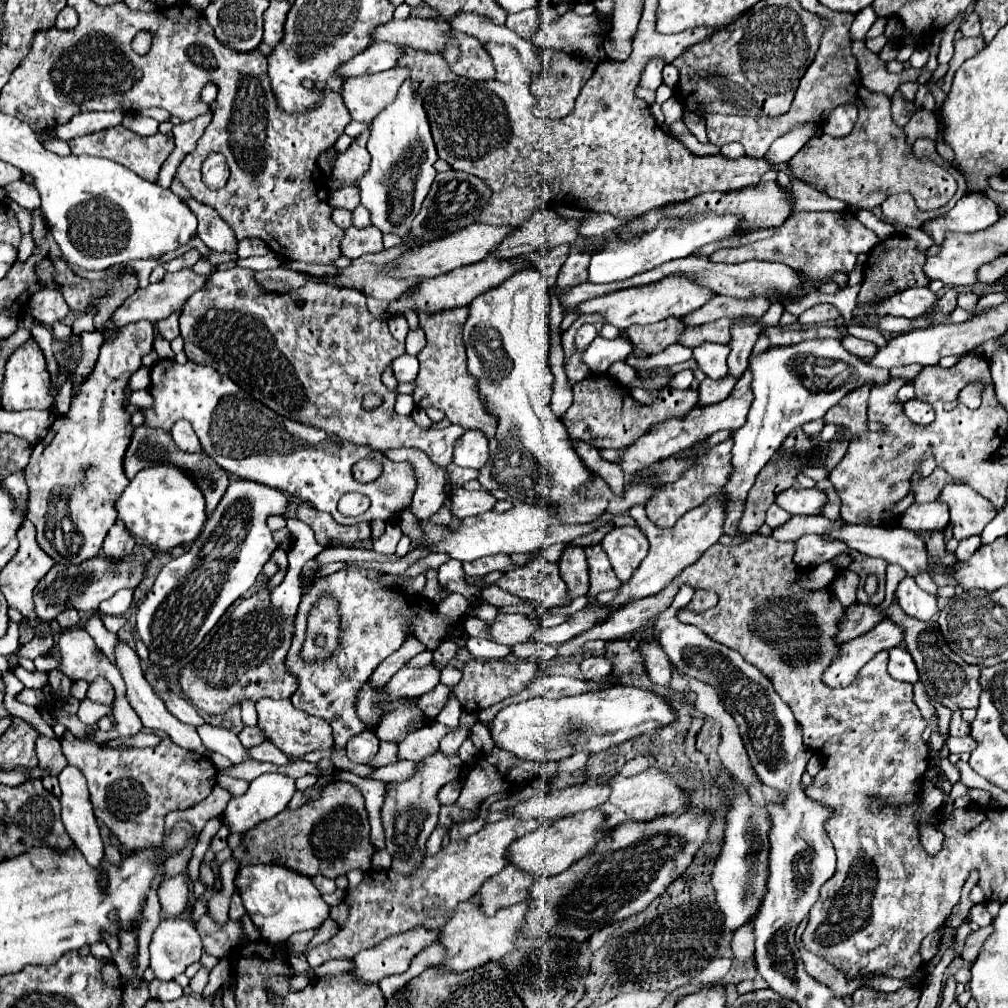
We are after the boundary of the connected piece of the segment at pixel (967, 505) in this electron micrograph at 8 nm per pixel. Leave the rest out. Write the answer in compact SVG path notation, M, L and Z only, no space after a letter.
M948 484L944 486L940 502L946 502L950 506L950 522L952 532L956 540L980 536L984 526L996 516L998 510L994 510L992 502L978 496L970 486L960 484Z

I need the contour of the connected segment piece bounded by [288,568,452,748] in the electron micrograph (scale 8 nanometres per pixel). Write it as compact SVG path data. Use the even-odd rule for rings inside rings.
M346 568L344 572L324 576L302 596L296 616L296 634L290 646L288 666L290 672L298 678L300 686L292 695L291 701L300 710L324 718L332 726L334 748L344 748L348 738L366 730L366 724L356 714L358 692L374 672L374 668L402 646L406 634L412 632L426 644L428 650L436 650L452 630L452 624L436 612L436 606L432 602L416 596L406 596L404 592L384 590L382 586L378 586L378 582L374 582L374 578L378 578L378 572L360 568ZM322 594L332 594L338 602L340 646L324 662L308 662L300 654L306 638L306 620Z

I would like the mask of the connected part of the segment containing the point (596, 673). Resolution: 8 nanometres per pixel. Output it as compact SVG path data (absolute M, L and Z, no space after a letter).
M592 656L582 660L582 674L586 680L598 680L612 674L612 662L606 656Z

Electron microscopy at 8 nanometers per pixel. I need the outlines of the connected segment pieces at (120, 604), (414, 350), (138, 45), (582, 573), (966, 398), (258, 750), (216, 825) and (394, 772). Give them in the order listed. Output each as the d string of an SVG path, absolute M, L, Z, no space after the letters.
M120 590L112 598L100 602L98 610L102 614L114 614L114 616L124 616L132 604L132 592L134 590Z
M422 328L414 330L414 332L408 332L408 338L406 338L406 352L416 356L422 348L424 348L424 334L422 334Z
M136 35L132 42L133 50L140 55L147 54L153 38L154 35Z
M578 546L566 548L566 552L564 552L562 560L558 562L558 566L560 566L562 580L568 586L566 598L570 598L570 602L572 602L578 596L586 596L588 588L590 588L590 578L588 578L584 548L578 548Z
M966 386L966 388L960 392L958 402L966 404L968 408L978 408L978 406L980 406L980 394L978 394L978 386Z
M266 740L261 745L250 748L250 757L256 761L269 762L278 766L289 764L288 757L273 745L272 742Z
M220 817L212 818L206 823L200 833L198 843L193 850L190 866L188 866L188 874L190 874L190 882L192 882L192 884L198 880L201 862L209 848L211 839L216 835L221 826L222 820L220 820Z
M396 762L396 764L388 764L388 766L372 770L372 774L368 774L366 778L374 778L382 782L402 782L410 778L414 770L416 770L416 762Z

